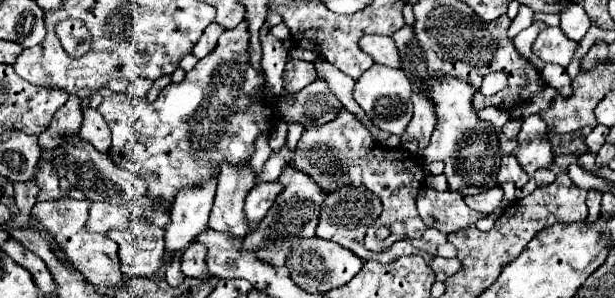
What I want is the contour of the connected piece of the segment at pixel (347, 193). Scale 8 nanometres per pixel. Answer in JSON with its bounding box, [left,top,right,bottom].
[317,187,381,261]

